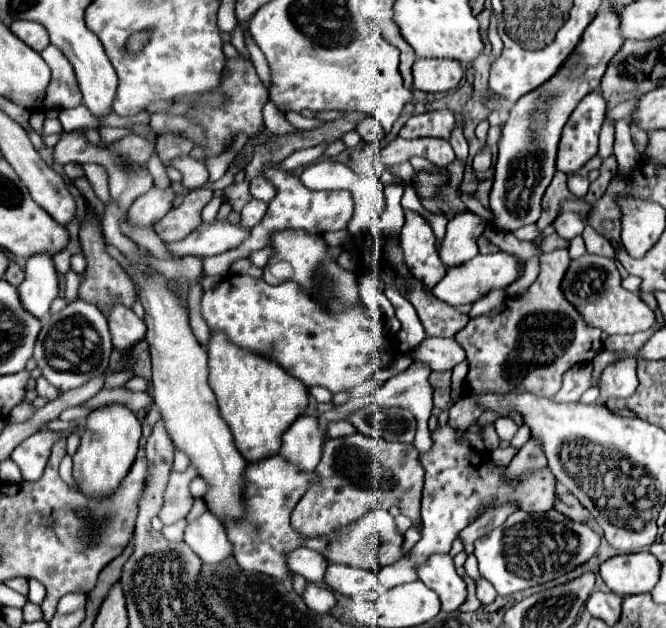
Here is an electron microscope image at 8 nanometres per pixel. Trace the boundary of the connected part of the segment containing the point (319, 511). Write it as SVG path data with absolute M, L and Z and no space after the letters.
M354 433L340 439L328 439L322 447L322 459L316 467L316 481L298 501L292 511L292 527L306 537L330 537L346 525L358 521L376 507L396 505L402 515L412 519L412 527L422 531L420 519L420 493L422 493L422 467L418 465L418 449L414 445L402 445L398 441L378 441L362 433Z

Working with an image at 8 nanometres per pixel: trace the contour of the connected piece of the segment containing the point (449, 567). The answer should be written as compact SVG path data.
M434 555L418 569L418 577L426 587L438 593L444 611L456 611L468 597L468 589L462 577L456 575L450 555Z

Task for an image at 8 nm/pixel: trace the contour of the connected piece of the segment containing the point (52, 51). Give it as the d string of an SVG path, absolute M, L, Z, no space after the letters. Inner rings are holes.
M48 45L42 51L44 61L52 69L52 81L46 89L46 99L42 103L42 109L68 109L82 104L82 95L79 90L76 76L70 62L54 45Z

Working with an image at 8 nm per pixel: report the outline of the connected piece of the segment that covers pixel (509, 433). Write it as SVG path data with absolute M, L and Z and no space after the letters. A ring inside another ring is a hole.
M498 419L494 425L496 425L498 437L500 437L502 441L510 441L510 439L514 437L514 433L518 431L518 425L516 425L514 421L510 421L510 419Z

